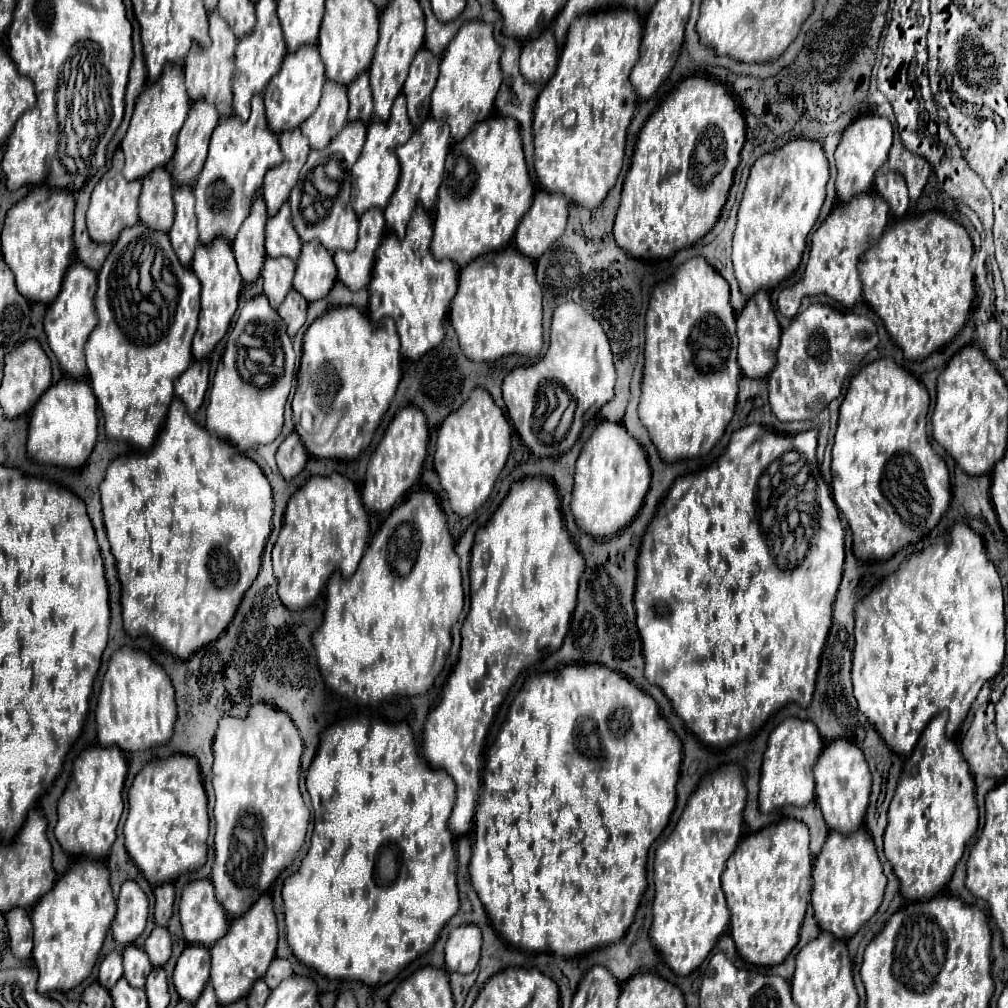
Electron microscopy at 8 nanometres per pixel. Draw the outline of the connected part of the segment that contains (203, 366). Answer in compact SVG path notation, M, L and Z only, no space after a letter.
M192 361L190 367L174 381L174 395L186 405L188 413L196 413L204 401L204 393L208 389L208 361Z

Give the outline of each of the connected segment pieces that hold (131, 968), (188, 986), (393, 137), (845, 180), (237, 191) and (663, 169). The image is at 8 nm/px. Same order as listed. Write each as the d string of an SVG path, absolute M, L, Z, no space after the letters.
M128 945L124 947L124 977L130 981L134 987L144 987L144 981L152 969L152 963L146 955L144 949Z
M186 945L174 969L174 987L182 999L196 1001L208 983L210 951L204 945Z
M404 93L398 95L398 99L392 105L392 115L388 121L374 119L368 125L368 135L364 141L364 147L360 151L358 161L352 167L352 197L350 205L356 211L356 215L362 215L370 207L384 209L390 201L390 193L394 193L394 185L398 183L398 157L396 147L404 145L410 135L414 133L414 125L410 123L406 115L406 97Z
M860 115L854 119L842 133L842 139L836 147L836 191L842 201L850 201L850 197L864 193L870 189L876 171L886 163L892 145L892 125L886 117L880 115Z
M262 95L252 97L252 115L246 123L240 123L236 115L226 117L214 129L210 139L210 151L206 163L196 177L196 217L200 229L200 241L210 243L216 235L232 241L234 233L246 219L250 211L250 197L260 191L262 177L266 169L282 161L282 151L278 145L278 135L270 131L266 121L266 111L262 105Z
M708 76L685 77L661 102L658 111L652 113L638 135L632 167L624 179L622 201L614 221L616 243L636 259L660 259L672 257L676 251L700 241L718 221L726 203L744 141L746 123L728 87Z

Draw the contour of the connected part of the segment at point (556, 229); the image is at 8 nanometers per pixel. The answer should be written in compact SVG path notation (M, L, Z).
M538 191L528 213L522 217L514 243L530 259L538 259L562 233L568 217L568 201L562 193Z

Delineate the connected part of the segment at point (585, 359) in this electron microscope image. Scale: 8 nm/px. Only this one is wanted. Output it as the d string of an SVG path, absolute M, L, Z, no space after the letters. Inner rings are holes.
M562 303L552 317L548 351L538 363L512 369L504 377L502 393L504 393L508 417L514 429L520 433L526 447L538 457L560 457L572 449L584 423L590 421L602 409L602 405L614 397L614 383L616 383L616 369L612 361L610 341L602 325L592 315L588 315L580 305Z

